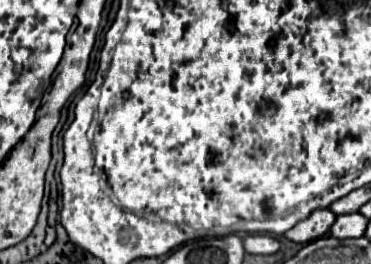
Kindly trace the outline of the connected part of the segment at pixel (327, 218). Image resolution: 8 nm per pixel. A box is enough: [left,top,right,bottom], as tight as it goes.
[285,209,335,243]

